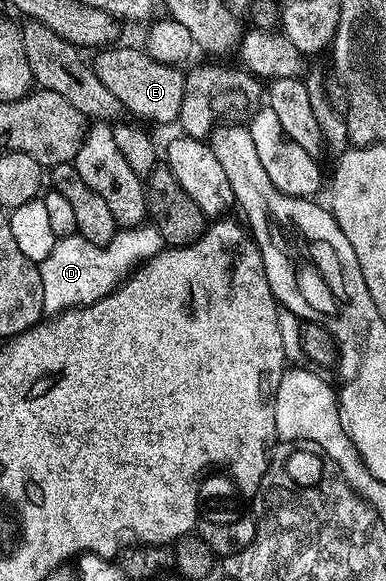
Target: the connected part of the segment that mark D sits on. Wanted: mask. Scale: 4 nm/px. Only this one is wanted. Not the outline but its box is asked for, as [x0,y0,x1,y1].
[38,223,164,315]

